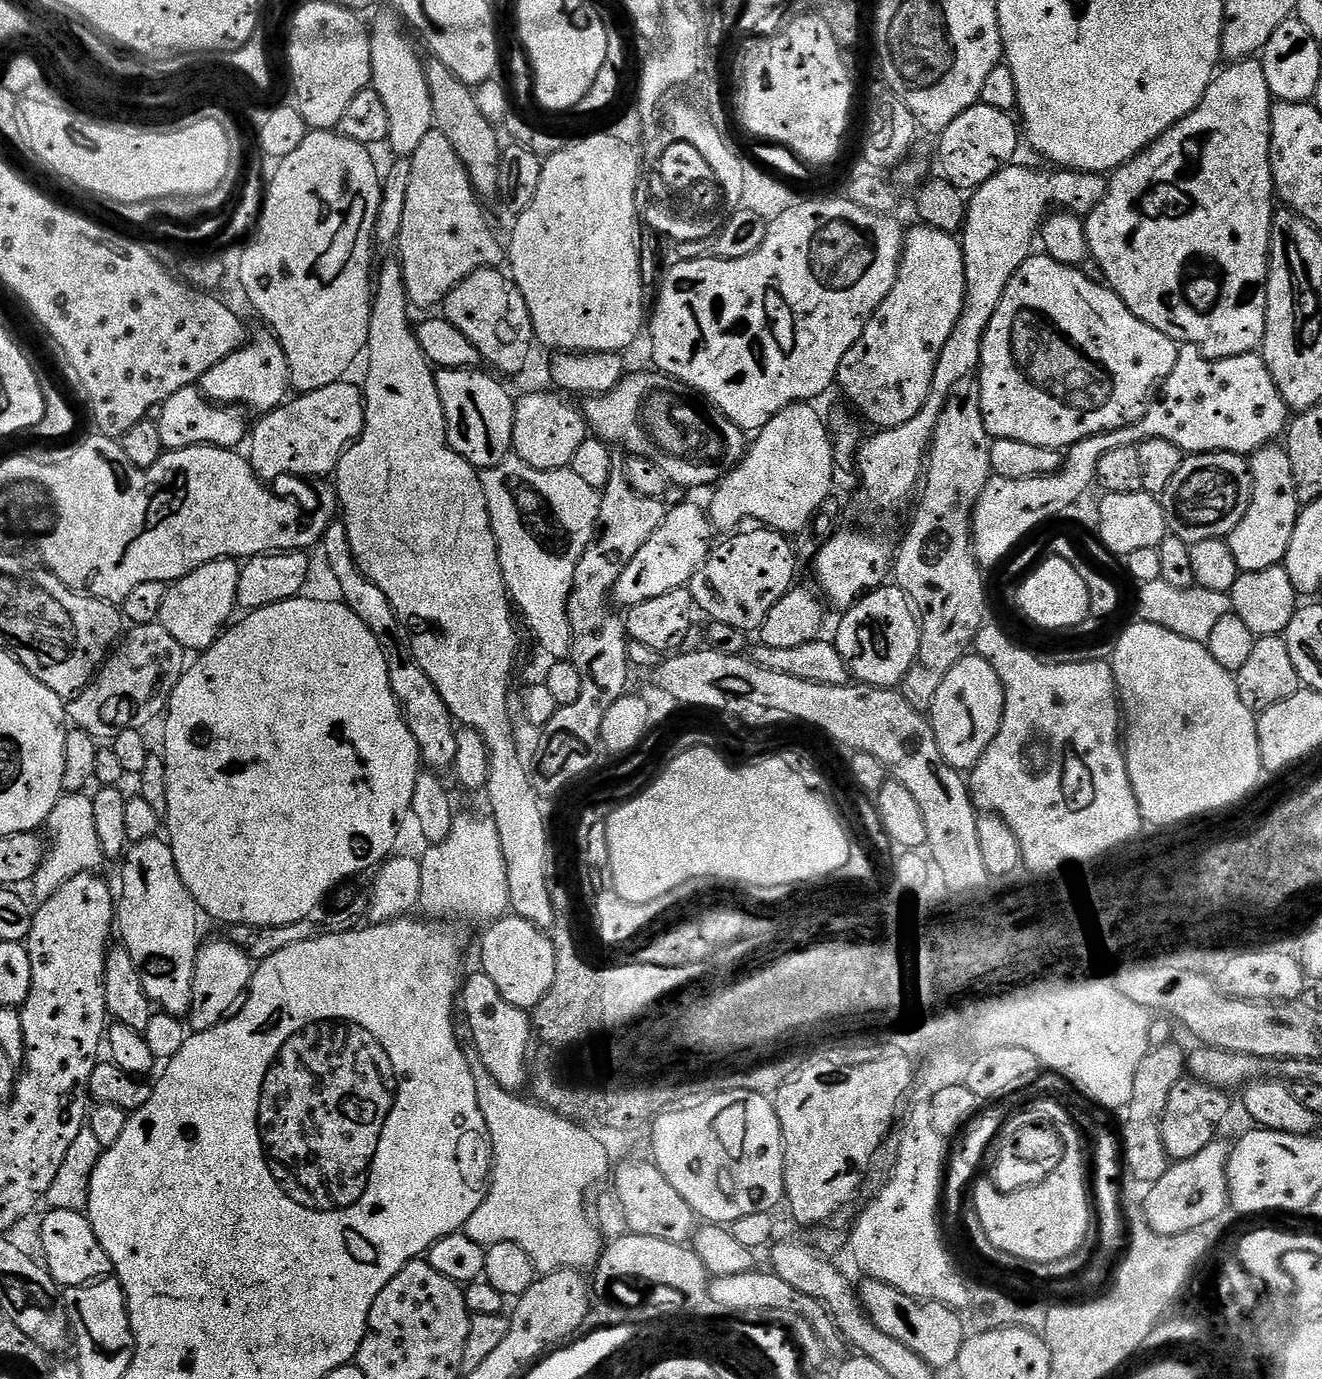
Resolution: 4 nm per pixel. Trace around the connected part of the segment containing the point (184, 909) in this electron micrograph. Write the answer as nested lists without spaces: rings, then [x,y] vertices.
[[[154,835],[142,842],[132,844],[122,857],[123,864],[124,869],[120,872],[120,888],[118,884],[115,918],[118,936],[124,939],[121,940],[122,946],[130,954],[130,958],[134,958],[134,966],[138,966],[142,986],[153,1005],[161,1012],[169,1012],[171,1016],[187,1017],[192,1005],[196,953],[202,947],[202,939],[200,940],[202,913],[197,908],[190,890],[186,890],[186,882],[182,882],[182,874],[178,874],[172,845],[167,839]]]

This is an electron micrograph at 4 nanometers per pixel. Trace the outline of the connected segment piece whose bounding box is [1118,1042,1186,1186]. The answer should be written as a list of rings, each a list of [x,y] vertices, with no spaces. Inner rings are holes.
[[[1173,1042],[1153,1048],[1145,1054],[1142,1062],[1138,1062],[1138,1070],[1134,1070],[1134,1090],[1130,1093],[1130,1102],[1119,1113],[1118,1139],[1122,1145],[1122,1164],[1127,1175],[1129,1172],[1137,1180],[1137,1185],[1144,1184],[1140,1186],[1156,1184],[1170,1166],[1166,1148],[1162,1146],[1160,1120],[1164,1117],[1170,1090],[1186,1072],[1186,1052],[1178,1044]]]

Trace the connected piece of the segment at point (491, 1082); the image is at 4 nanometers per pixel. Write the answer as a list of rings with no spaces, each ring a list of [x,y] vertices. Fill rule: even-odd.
[[[479,1058],[471,1061],[472,1073],[476,1079],[476,1089],[478,1090],[478,1106],[482,1110],[482,1118],[486,1118],[486,1126],[488,1127],[488,1139],[492,1142],[492,1179],[488,1186],[488,1193],[482,1202],[482,1206],[478,1206],[478,1210],[474,1210],[474,1214],[470,1218],[470,1222],[462,1229],[465,1236],[469,1236],[474,1242],[491,1246],[493,1244],[501,1244],[502,1242],[514,1242],[518,1246],[522,1246],[522,1250],[526,1250],[526,1254],[530,1254],[530,1258],[534,1262],[537,1273],[557,1272],[563,1268],[575,1268],[577,1270],[595,1269],[599,1262],[602,1249],[602,1235],[594,1219],[593,1213],[588,1213],[588,1208],[584,1205],[584,1195],[603,1178],[609,1175],[610,1164],[608,1168],[608,1148],[595,1136],[595,1131],[589,1130],[585,1125],[568,1120],[566,1117],[552,1112],[539,1103],[533,1102],[531,1099],[525,1098],[523,1095],[515,1092],[508,1092],[506,1089],[492,1077],[484,1068]]]

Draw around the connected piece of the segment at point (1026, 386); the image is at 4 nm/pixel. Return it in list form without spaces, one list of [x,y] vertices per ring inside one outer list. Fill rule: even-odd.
[[[1043,254],[1029,255],[1028,261],[1010,278],[998,302],[998,310],[994,310],[994,318],[990,318],[990,326],[980,347],[978,379],[982,418],[986,422],[986,430],[989,437],[998,440],[1014,438],[1014,442],[1030,442],[1030,446],[1067,450],[1080,440],[1091,436],[1102,436],[1105,432],[1116,432],[1128,424],[1137,424],[1144,417],[1144,410],[1150,403],[1154,389],[1163,384],[1165,378],[1174,370],[1179,353],[1177,341],[1162,334],[1162,330],[1154,330],[1154,326],[1142,322],[1142,318],[1134,315],[1126,306],[1126,302],[1122,302],[1122,298],[1118,298],[1118,294],[1113,288],[1108,287],[1107,283],[1090,282],[1084,273],[1080,272],[1079,267],[1059,264]]]

